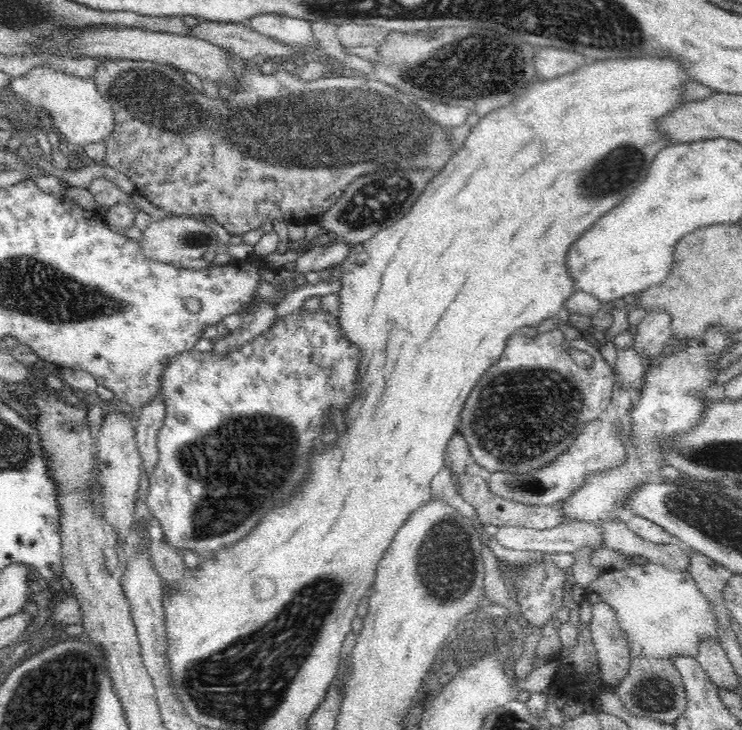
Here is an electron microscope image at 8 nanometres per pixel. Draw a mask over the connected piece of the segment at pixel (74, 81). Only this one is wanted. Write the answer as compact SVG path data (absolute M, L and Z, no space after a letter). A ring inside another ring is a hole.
M34 68L27 75L12 77L8 86L2 88L27 100L27 104L47 110L53 118L54 130L60 131L69 144L82 145L102 143L114 132L114 111L97 89L93 77L87 79L71 76L51 68Z

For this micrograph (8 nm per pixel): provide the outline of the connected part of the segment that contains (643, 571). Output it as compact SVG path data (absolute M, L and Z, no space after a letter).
M656 563L632 565L630 568L611 570L601 573L586 589L586 598L593 606L606 602L612 606L622 631L626 632L630 643L630 658L679 658L680 655L696 658L698 643L712 637L719 642L717 616L708 599L700 592L696 581L689 571L672 570Z

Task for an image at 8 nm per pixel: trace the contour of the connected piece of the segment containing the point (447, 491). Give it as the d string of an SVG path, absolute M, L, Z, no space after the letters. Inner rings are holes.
M444 466L440 473L434 478L430 494L432 499L442 499L448 505L454 507L459 516L468 517L473 520L473 524L482 530L482 523L476 517L476 509L466 502L460 493L456 491L455 485L452 483L453 473L448 466Z

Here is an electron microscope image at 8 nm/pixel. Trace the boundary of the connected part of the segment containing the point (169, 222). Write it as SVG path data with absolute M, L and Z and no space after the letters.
M173 215L165 219L155 218L142 235L143 239L136 245L142 249L144 257L161 263L186 264L189 260L202 258L205 252L221 251L217 229L212 230L196 217Z

